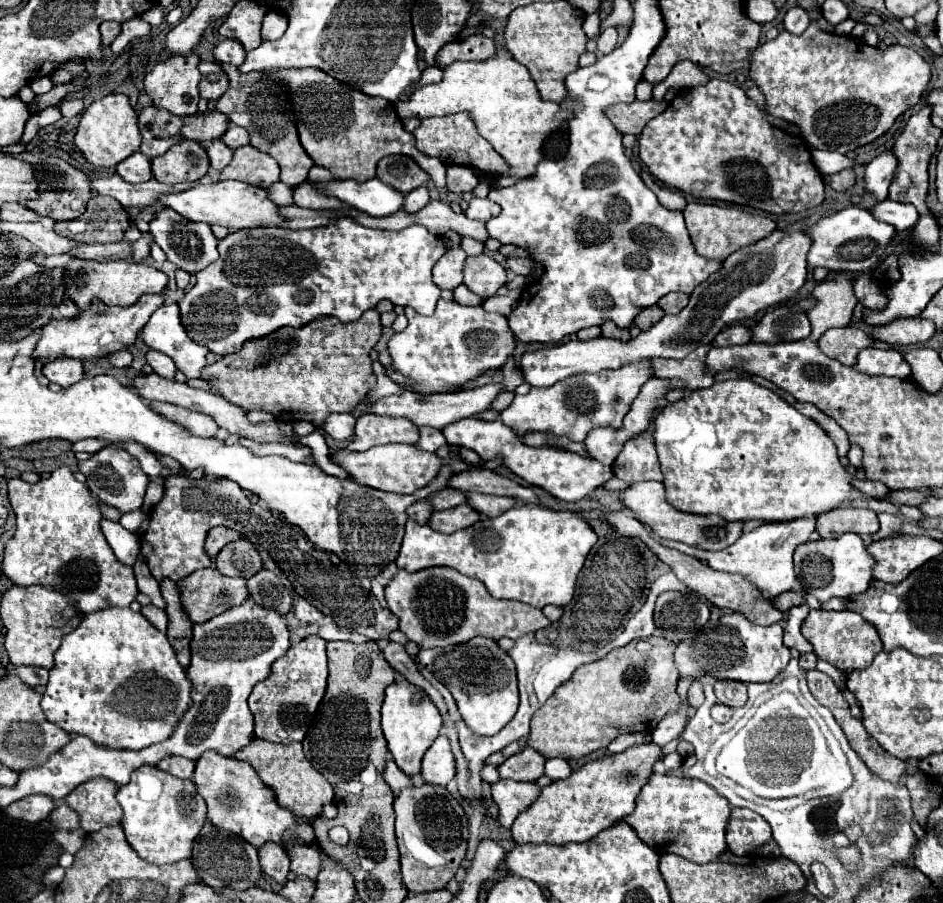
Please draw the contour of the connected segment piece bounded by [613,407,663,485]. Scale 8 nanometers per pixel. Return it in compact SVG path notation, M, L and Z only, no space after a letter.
M657 407L651 413L649 429L643 431L643 435L629 439L613 463L613 473L619 479L627 481L629 485L639 483L639 481L651 481L651 479L663 481L663 473L659 467L655 441L653 441L653 419L659 415L659 411L661 407Z

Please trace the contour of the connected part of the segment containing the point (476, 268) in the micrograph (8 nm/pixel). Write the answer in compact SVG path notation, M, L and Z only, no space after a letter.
M477 255L477 257L469 257L465 261L463 267L463 275L465 275L465 285L481 295L483 299L489 299L497 293L499 287L503 287L507 283L507 275L505 269L489 255Z

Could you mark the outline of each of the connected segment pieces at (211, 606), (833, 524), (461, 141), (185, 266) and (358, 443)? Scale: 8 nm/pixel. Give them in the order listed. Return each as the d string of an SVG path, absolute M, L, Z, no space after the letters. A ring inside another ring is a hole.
M215 567L199 569L199 571L191 573L187 579L181 579L177 585L179 585L179 593L181 593L181 607L193 623L203 623L215 615L221 615L223 611L243 603L249 597L243 577L225 577Z
M837 507L835 511L821 513L817 517L817 533L823 539L835 539L847 531L857 535L873 535L879 531L879 519L875 511Z
M467 113L423 119L423 123L413 131L413 135L417 139L419 151L423 151L429 157L443 159L445 165L461 163L461 165L469 165L469 167L475 167L475 169L485 171L485 173L505 173L509 169L505 159L499 157L499 153L491 147L491 143L487 143L487 139L483 139L477 133L477 127ZM445 159L451 159L451 161L445 161Z
M163 207L153 215L153 219L149 223L149 231L151 231L155 243L165 251L167 259L191 275L205 269L219 255L217 239L207 223L191 223L189 219L183 219L179 213L171 211L169 207Z
M363 415L357 419L354 439L347 443L345 449L367 451L375 445L385 445L385 443L415 445L417 439L419 439L419 429L409 419Z

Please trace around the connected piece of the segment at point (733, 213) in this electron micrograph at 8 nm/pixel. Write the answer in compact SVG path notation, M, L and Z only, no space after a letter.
M687 203L683 213L685 213L687 231L693 239L697 253L707 259L719 259L719 261L725 261L737 249L767 237L777 227L775 221L767 215L753 215L737 207L721 207L713 203Z

